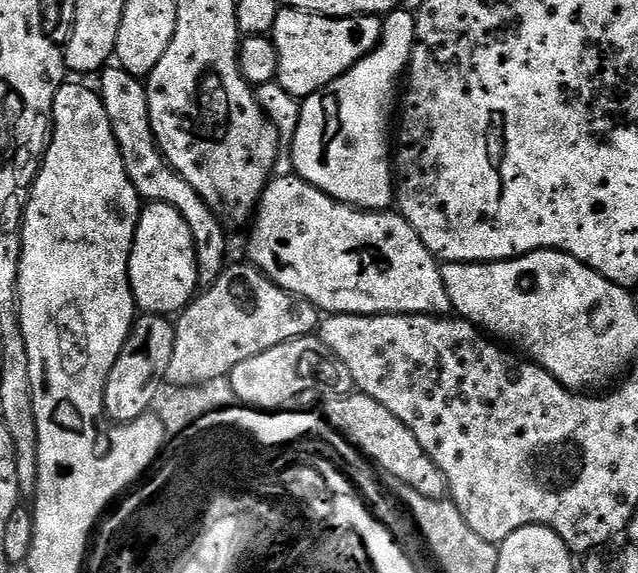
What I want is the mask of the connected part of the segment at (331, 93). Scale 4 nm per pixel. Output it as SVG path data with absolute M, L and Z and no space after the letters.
M401 23L390 31L388 28L387 34L371 54L360 59L351 70L340 75L324 90L312 92L311 99L321 103L321 107L306 106L301 113L301 123L291 135L293 163L300 178L338 203L348 203L350 207L360 207L362 211L387 211L394 206L395 167L393 171L393 163L389 160L389 114L397 99L397 78L408 65L412 51L413 31L407 24Z

